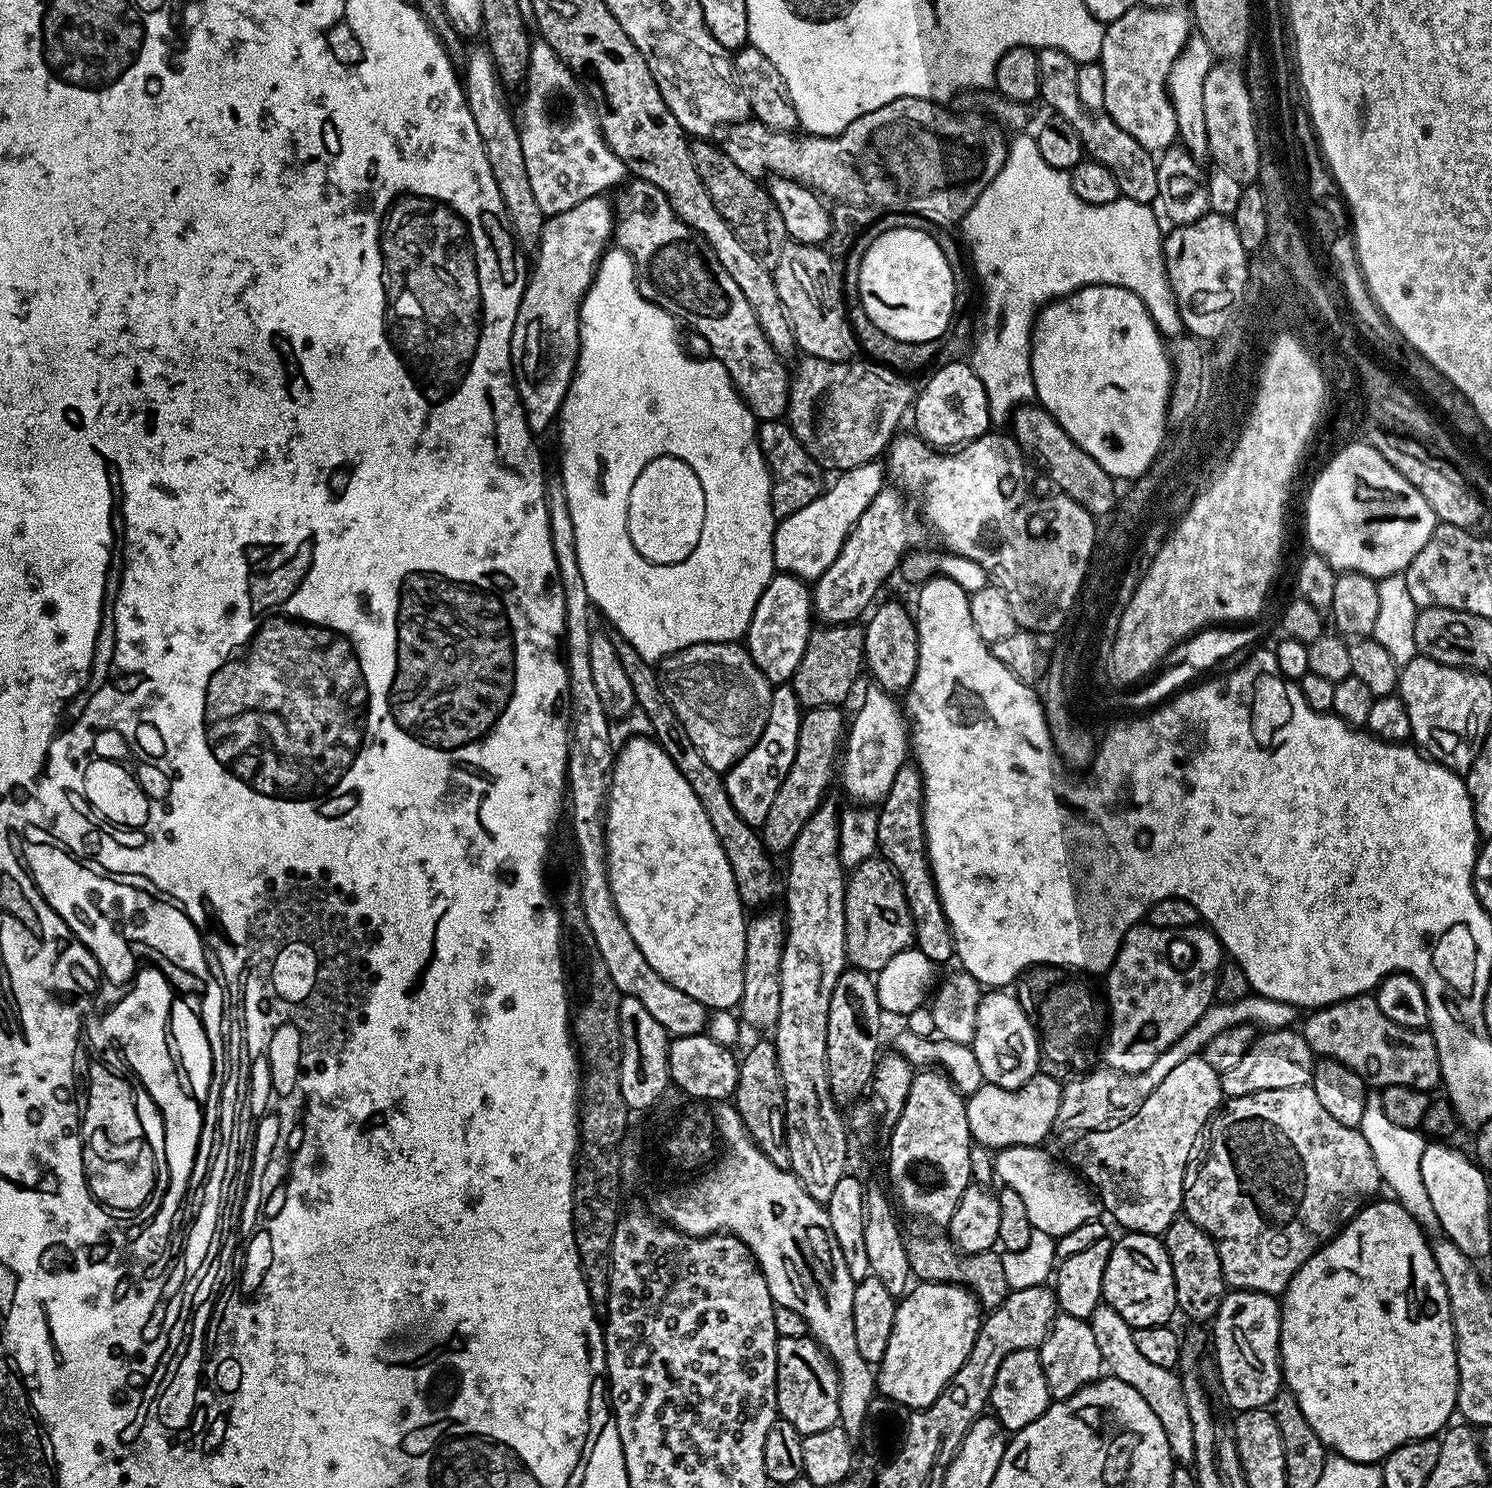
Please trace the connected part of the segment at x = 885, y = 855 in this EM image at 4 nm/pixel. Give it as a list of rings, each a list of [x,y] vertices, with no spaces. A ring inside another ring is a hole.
[[[904,763],[894,777],[893,786],[878,805],[877,844],[879,855],[896,872],[906,894],[906,906],[912,919],[914,948],[921,951],[930,962],[942,966],[953,959],[956,947],[952,927],[942,910],[938,898],[936,879],[928,861],[928,844],[924,841],[924,780],[915,763]]]

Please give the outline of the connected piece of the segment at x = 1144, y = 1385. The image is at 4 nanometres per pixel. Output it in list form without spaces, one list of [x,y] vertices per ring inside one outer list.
[[[1101,1302],[1087,1322],[1094,1330],[1094,1339],[1098,1341],[1098,1350],[1102,1353],[1107,1375],[1113,1380],[1126,1382],[1126,1386],[1134,1386],[1134,1390],[1142,1394],[1146,1406],[1150,1406],[1150,1410],[1154,1410],[1158,1417],[1158,1423],[1166,1434],[1166,1442],[1170,1442],[1173,1461],[1180,1466],[1191,1465],[1194,1458],[1194,1432],[1190,1423],[1190,1408],[1186,1406],[1186,1396],[1179,1375],[1171,1368],[1154,1366],[1154,1362],[1149,1362],[1140,1353],[1134,1342],[1133,1329],[1126,1318],[1122,1318],[1122,1314],[1118,1314],[1118,1310],[1114,1310],[1109,1304]]]

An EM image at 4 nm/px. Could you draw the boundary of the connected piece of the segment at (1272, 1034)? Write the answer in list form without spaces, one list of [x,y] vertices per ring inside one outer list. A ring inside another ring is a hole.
[[[1278,1028],[1265,1031],[1253,1040],[1250,1050],[1232,1067],[1220,1073],[1220,1091],[1225,1097],[1258,1094],[1258,1090],[1286,1090],[1290,1086],[1311,1084],[1314,1054],[1299,1031]]]

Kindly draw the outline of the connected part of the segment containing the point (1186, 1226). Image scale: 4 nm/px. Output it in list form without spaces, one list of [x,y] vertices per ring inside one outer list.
[[[1183,1214],[1177,1216],[1175,1222],[1165,1230],[1162,1239],[1174,1274],[1174,1294],[1179,1315],[1189,1316],[1192,1322],[1211,1321],[1226,1291],[1216,1241]]]

